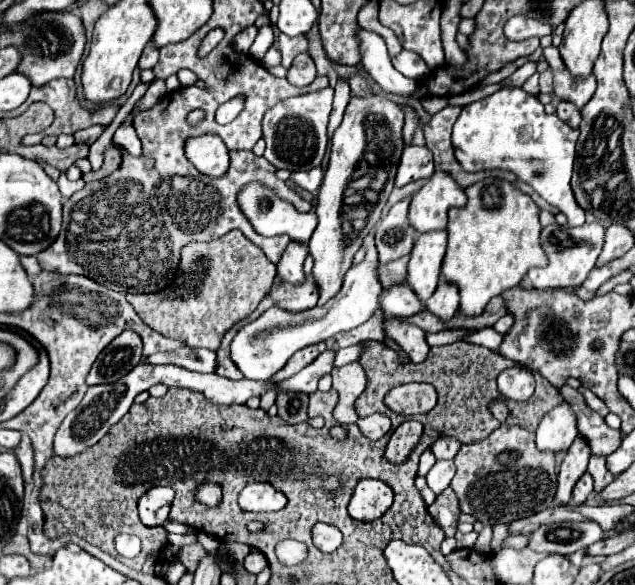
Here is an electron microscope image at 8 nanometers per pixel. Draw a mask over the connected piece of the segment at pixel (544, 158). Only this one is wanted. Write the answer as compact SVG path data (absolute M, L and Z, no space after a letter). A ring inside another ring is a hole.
M503 88L489 98L462 109L453 126L451 140L455 158L467 172L501 168L513 172L519 180L533 186L551 206L563 212L571 226L585 224L585 212L571 194L571 172L575 162L575 144L579 130L567 126L557 114L545 114L537 96L521 88Z

